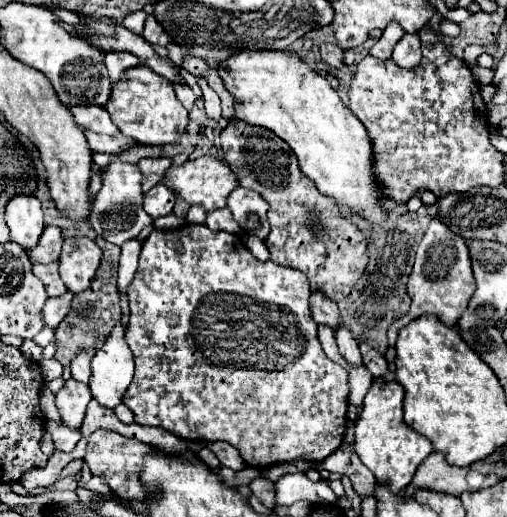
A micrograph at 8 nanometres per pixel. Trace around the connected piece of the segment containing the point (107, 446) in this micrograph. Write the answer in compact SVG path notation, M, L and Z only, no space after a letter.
M98 429L88 437L88 447L86 447L84 461L90 467L92 475L102 477L120 499L124 499L124 501L128 501L128 499L142 501L146 495L142 491L138 471L142 469L144 455L148 455L148 453L152 453L150 445L144 445L144 443L140 443L136 439L126 439L126 437L122 437L122 435L114 433L114 431Z

